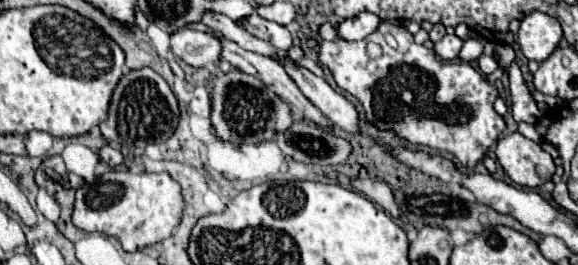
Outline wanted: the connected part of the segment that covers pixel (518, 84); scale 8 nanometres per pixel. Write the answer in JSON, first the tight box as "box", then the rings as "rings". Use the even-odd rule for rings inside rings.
{"box":[508,63,544,125],"rings":[[[518,63],[510,65],[508,75],[510,75],[510,85],[512,85],[512,117],[514,117],[514,121],[516,123],[524,121],[524,123],[536,125],[536,121],[540,121],[544,113],[540,109],[536,109],[536,101],[524,83]]]}

